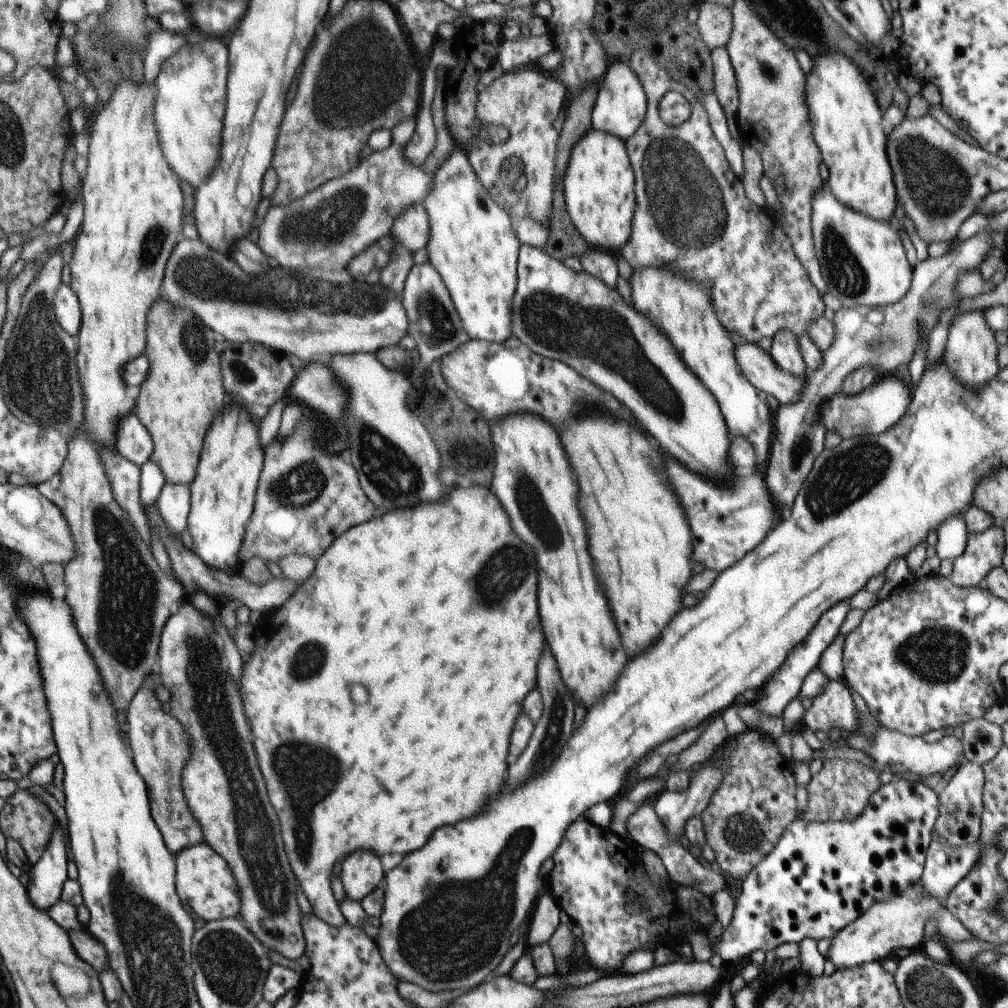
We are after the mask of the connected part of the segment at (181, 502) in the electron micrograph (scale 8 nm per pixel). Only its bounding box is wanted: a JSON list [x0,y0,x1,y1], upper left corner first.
[156,483,191,536]

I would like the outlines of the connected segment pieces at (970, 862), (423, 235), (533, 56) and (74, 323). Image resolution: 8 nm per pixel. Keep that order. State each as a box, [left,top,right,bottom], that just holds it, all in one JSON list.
[[920,836,982,902],[391,203,430,253],[495,33,554,72],[51,282,82,336]]

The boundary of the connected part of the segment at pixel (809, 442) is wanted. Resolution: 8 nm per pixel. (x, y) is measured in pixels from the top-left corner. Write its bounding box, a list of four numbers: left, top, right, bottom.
[766,234,994,528]

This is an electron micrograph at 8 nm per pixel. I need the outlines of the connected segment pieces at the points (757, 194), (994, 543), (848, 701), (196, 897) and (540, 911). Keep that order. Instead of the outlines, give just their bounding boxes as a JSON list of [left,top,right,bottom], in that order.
[[742,144,766,207],[949,526,1004,587],[802,680,860,740],[175,843,240,921],[527,892,563,950]]

